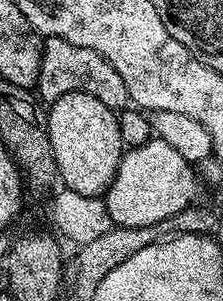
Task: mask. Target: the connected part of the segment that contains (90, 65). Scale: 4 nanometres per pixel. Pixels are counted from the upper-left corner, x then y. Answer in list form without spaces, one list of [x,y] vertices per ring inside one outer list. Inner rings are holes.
[[[46,38],[42,43],[42,59],[40,60],[40,76],[36,94],[43,103],[49,104],[60,100],[60,96],[72,92],[84,92],[88,96],[96,96],[100,104],[108,104],[108,108],[121,112],[131,105],[128,88],[124,88],[124,79],[116,68],[100,52],[92,48],[80,48],[63,38]]]

